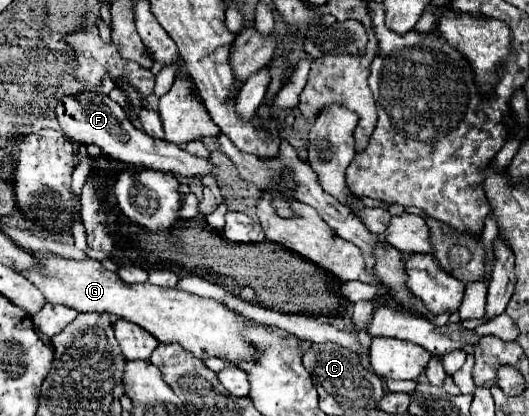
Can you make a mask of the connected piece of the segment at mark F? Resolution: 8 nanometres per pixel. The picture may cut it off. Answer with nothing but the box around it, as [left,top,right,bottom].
[56,96,214,178]

